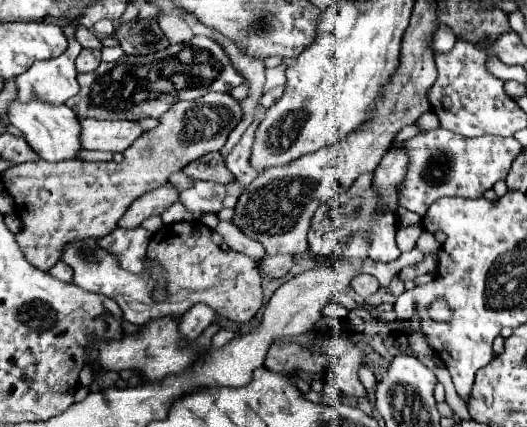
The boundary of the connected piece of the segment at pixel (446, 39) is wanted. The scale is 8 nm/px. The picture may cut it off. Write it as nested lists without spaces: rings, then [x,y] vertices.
[[[440,24],[436,30],[436,36],[434,36],[436,52],[450,52],[454,48],[454,42],[456,42],[456,34],[448,26]]]

